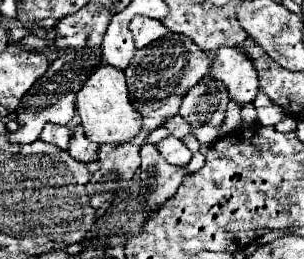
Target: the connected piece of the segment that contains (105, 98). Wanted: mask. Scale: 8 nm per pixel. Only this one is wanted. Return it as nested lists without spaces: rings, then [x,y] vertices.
[[[99,63],[95,71],[89,75],[87,83],[77,91],[77,113],[81,117],[81,125],[87,131],[87,137],[99,145],[121,145],[127,139],[133,139],[141,131],[141,115],[133,109],[125,75],[117,67],[111,67],[109,63]]]

